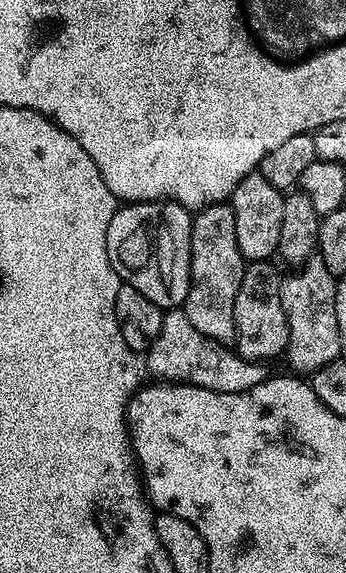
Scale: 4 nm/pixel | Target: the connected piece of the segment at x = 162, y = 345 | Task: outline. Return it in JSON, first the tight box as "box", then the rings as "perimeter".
{"box":[147,310,267,392],"perimeter":[[[169,310],[162,315],[159,334],[147,353],[148,375],[150,372],[158,381],[194,384],[216,392],[249,392],[267,378],[265,368],[264,363],[243,359],[222,341],[199,334],[199,330],[191,326],[191,318],[187,318],[184,310]]]}

